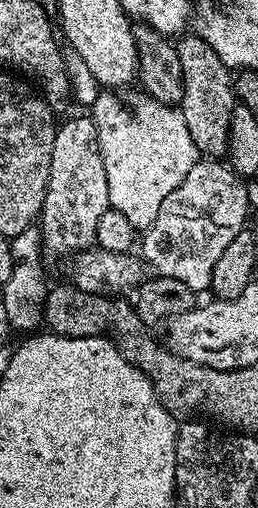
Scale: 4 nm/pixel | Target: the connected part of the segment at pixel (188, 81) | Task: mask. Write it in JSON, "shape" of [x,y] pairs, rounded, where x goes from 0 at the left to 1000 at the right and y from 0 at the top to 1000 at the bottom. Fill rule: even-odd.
{"shape":[[[775,65],[729,67],[690,73],[678,83],[694,134],[709,134],[709,197],[694,215],[725,244],[725,260],[740,260],[740,276],[756,276],[767,297],[841,315],[888,291],[895,228],[907,209],[926,201],[907,183],[911,154],[888,132],[864,126],[864,118],[833,110],[818,87],[802,87],[802,79]]]}

